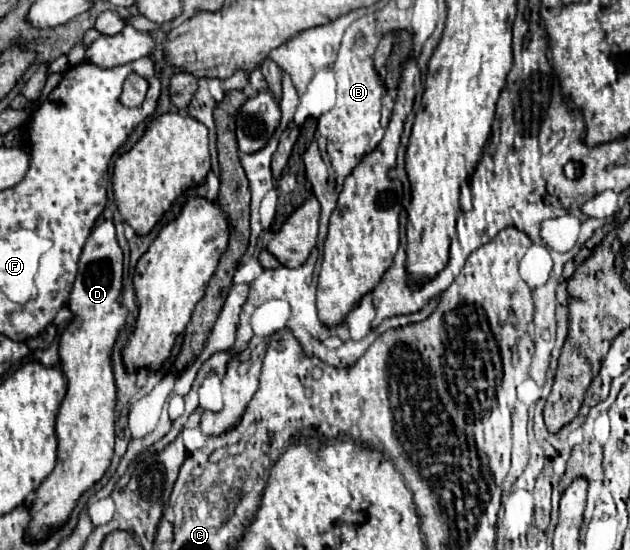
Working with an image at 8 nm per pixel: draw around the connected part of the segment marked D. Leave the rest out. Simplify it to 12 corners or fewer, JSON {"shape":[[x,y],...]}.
{"shape":[[112,220],[80,254],[60,338],[68,392],[32,534],[60,530],[114,454],[126,324]]}

